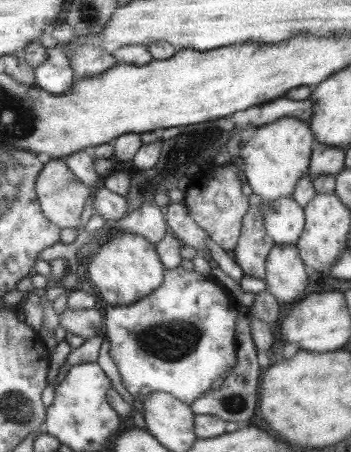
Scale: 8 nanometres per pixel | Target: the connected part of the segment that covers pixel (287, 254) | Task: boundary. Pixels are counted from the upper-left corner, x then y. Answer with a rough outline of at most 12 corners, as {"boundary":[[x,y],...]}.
{"boundary":[[274,244],[266,287],[280,303],[296,303],[308,287],[294,244]]}

